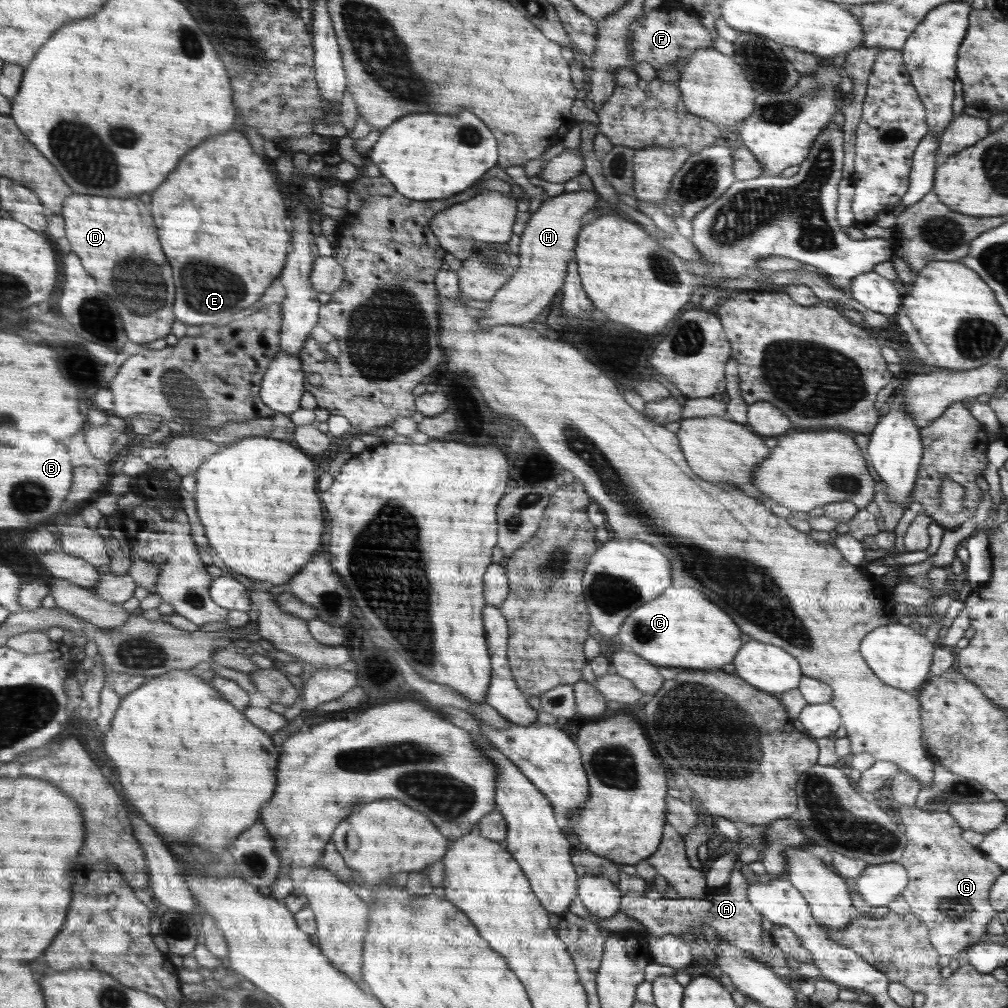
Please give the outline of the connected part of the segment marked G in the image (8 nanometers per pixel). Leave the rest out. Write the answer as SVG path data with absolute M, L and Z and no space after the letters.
M900 806L894 814L906 827L908 840L899 863L909 870L909 886L902 891L910 913L928 927L933 947L939 954L958 954L966 946L980 942L987 934L986 924L997 917L989 900L990 888L1006 869L986 860L978 849L961 838L962 829L946 811L932 812L918 807Z

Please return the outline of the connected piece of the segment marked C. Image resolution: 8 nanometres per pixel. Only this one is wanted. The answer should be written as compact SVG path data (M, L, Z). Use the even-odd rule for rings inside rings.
M670 588L670 592L662 592L660 598L642 604L630 614L629 618L626 618L616 635L625 649L637 653L644 660L650 660L652 664L676 668L700 668L700 671L722 668L728 662L732 662L738 648L742 646L740 630L732 622L732 618L726 612L722 612L716 604L706 600L706 596L696 592L694 588Z

